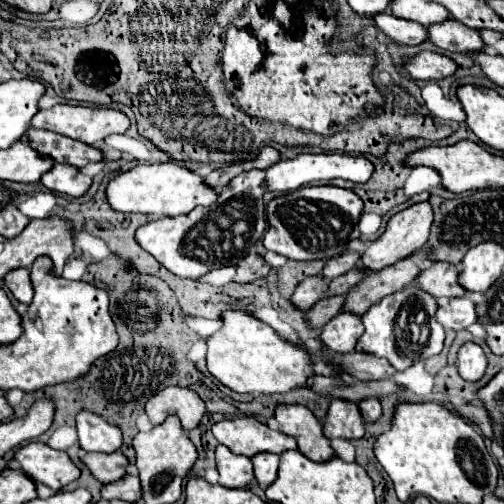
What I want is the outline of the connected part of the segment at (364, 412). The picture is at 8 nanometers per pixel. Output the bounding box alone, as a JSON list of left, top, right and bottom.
[358,397,382,421]

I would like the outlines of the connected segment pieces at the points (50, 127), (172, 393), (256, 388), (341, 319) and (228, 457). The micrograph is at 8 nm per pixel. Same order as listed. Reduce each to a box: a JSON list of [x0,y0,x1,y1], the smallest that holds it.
[[32,105,130,145],[146,387,204,431],[206,311,314,395],[320,313,364,353],[216,445,254,487]]

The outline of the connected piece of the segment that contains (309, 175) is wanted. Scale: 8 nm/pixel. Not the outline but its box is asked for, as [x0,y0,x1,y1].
[264,153,374,191]

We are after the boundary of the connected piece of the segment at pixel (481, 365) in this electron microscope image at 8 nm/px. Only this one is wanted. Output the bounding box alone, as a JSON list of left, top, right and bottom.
[456,343,486,383]

